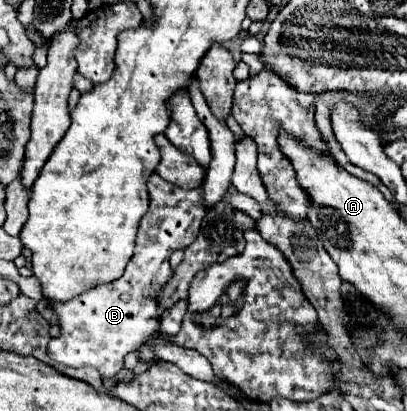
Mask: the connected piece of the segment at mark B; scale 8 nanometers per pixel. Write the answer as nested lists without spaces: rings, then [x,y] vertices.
[[[157,173],[149,177],[147,189],[149,189],[149,211],[143,215],[143,221],[139,223],[135,253],[127,263],[125,273],[117,281],[111,281],[107,285],[95,285],[95,289],[87,289],[87,293],[81,293],[71,301],[53,303],[61,329],[59,337],[51,339],[47,345],[47,353],[53,361],[63,365],[93,365],[103,379],[113,379],[123,369],[125,355],[131,353],[135,345],[147,341],[147,337],[157,329],[159,305],[155,301],[155,295],[171,279],[173,271],[169,267],[169,257],[175,249],[189,247],[195,241],[201,227],[201,219],[205,217],[205,207],[203,207],[203,191],[183,191],[177,185],[163,181]]]

